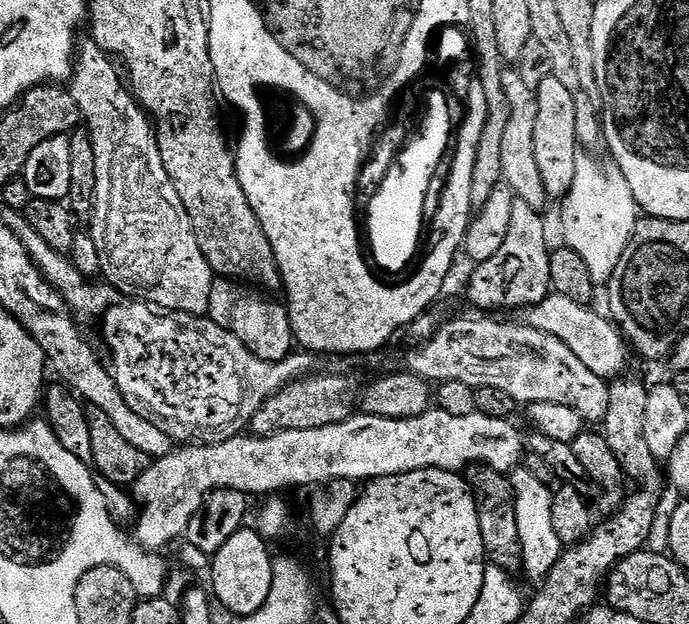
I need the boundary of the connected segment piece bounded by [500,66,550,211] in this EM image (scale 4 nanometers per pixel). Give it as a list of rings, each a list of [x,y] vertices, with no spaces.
[[[506,66],[504,68],[506,69],[500,74],[500,88],[509,112],[508,120],[500,132],[503,137],[503,183],[510,186],[512,192],[516,193],[517,199],[529,203],[535,209],[543,211],[550,197],[545,194],[538,162],[535,161],[534,129],[538,120],[538,104],[535,89],[526,85],[517,67]]]

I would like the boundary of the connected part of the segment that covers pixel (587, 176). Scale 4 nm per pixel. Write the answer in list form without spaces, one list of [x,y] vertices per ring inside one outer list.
[[[581,154],[576,158],[574,182],[562,198],[562,204],[563,243],[572,248],[574,254],[579,254],[586,266],[590,266],[590,278],[597,286],[607,285],[634,234],[638,219],[636,199],[630,194],[626,178],[611,163],[603,164],[592,156]]]

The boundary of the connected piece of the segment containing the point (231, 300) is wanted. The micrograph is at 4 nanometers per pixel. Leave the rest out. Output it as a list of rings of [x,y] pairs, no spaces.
[[[216,278],[210,290],[210,306],[207,319],[212,320],[222,330],[230,330],[238,342],[242,342],[258,358],[266,358],[266,362],[278,362],[294,351],[294,333],[290,326],[288,309],[276,300],[267,300],[263,291],[243,282]]]

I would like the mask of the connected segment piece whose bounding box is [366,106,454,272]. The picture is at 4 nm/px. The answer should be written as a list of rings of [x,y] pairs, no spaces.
[[[437,106],[430,115],[423,117],[421,124],[424,125],[420,133],[397,154],[392,169],[385,174],[380,189],[368,204],[366,244],[372,247],[371,259],[374,264],[376,259],[375,267],[380,267],[384,272],[396,272],[412,259],[417,259],[416,247],[424,232],[424,207],[428,204],[428,191],[452,144],[454,118],[445,108]]]

